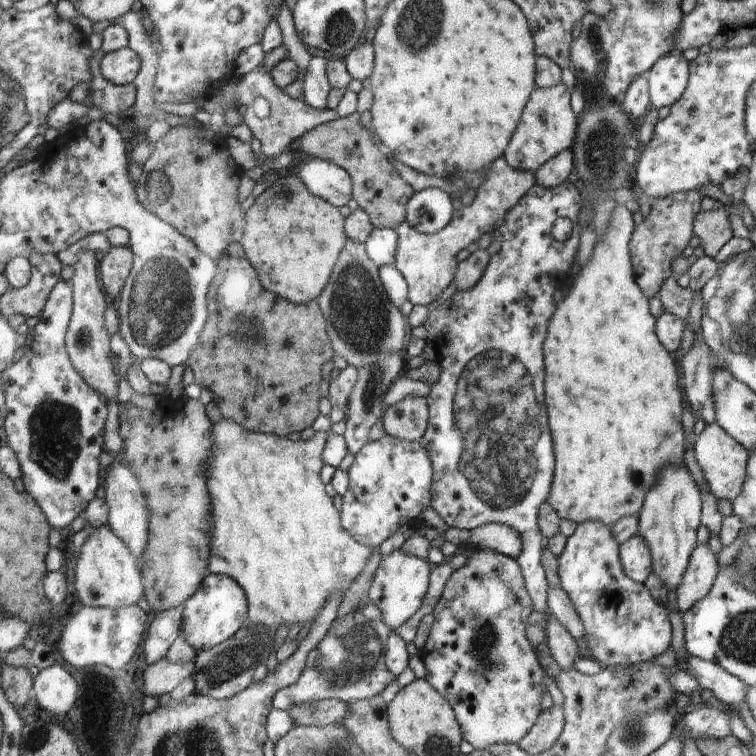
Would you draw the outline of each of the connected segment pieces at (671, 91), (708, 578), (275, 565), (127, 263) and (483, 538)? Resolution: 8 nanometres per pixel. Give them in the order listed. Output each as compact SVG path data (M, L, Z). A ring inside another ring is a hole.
M673 49L656 66L646 73L649 102L651 106L660 109L672 107L687 91L688 61L682 53Z
M699 542L691 555L690 565L681 586L676 589L677 606L681 613L692 609L692 606L703 600L715 585L719 574L716 554L707 542Z
M222 416L216 420L215 462L207 475L209 491L212 494L213 510L211 522L216 522L216 558L212 558L211 574L234 579L243 588L246 596L248 596L248 602L250 602L249 623L254 622L254 624L278 627L287 625L289 627L288 630L294 624L300 624L305 631L310 628L313 621L318 620L324 604L328 602L331 595L344 593L354 583L354 580L364 571L370 556L375 552L372 547L365 546L363 543L357 541L344 528L341 522L341 514L338 514L338 510L332 504L332 498L324 490L320 474L324 466L322 455L330 433L318 432L308 441L304 441L301 438L292 440L290 438L278 438L270 434L257 434L256 431L248 431L245 428L240 428L236 422L232 422L226 416Z
M128 245L114 247L101 256L101 275L104 288L114 301L120 300L128 283L135 260Z
M487 523L473 529L470 532L470 543L511 559L518 559L523 551L523 542L515 528L501 523Z

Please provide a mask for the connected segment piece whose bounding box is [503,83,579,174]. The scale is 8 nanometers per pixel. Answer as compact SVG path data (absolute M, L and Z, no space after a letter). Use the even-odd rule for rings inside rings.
M559 83L551 88L536 88L532 92L532 102L528 102L528 114L524 114L524 126L520 126L520 134L512 138L512 150L504 154L506 163L518 171L529 171L536 173L545 163L571 149L576 129L576 116L570 108L570 92L568 88Z

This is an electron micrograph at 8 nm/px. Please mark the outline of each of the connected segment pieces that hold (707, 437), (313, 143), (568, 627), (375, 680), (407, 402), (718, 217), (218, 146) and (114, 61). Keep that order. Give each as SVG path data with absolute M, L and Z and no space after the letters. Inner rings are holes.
M716 422L706 425L700 436L694 439L693 450L710 493L717 500L728 499L733 502L742 493L744 482L747 481L747 466L751 452L732 439Z
M354 112L348 117L338 117L310 130L303 135L300 150L311 157L327 159L342 167L354 183L352 199L356 200L361 210L367 212L374 228L387 227L395 230L406 221L406 204L414 190L398 176L394 166L386 158L386 152L378 150L378 146L372 142L372 131L362 128L362 124L358 122L360 116L358 112Z
M549 586L547 591L547 606L556 618L557 622L578 642L580 653L583 658L589 658L589 652L585 645L583 636L583 624L573 608L570 598L564 590L560 588L552 588Z
M360 609L348 614L340 622L339 629L335 629L333 633L329 629L324 639L309 653L301 678L293 686L281 689L273 697L275 708L288 712L293 705L299 703L335 699L348 704L359 699L368 699L380 695L386 686L396 679L391 672L388 672L385 664L387 639L390 635L391 629L383 624L382 620L368 620Z
M407 397L393 406L385 407L381 422L388 435L407 441L420 441L429 422L426 400Z
M726 206L718 210L705 211L696 218L696 238L700 240L704 253L712 260L734 237L730 218L729 210Z
M194 117L184 118L180 126L170 128L156 142L155 149L142 165L141 176L136 181L137 194L142 196L144 207L156 218L175 227L202 252L219 254L232 245L243 243L247 227L247 214L240 186L244 186L245 169L233 157L229 138L211 130L204 130Z
M129 46L120 51L106 54L102 62L104 77L109 82L115 82L117 85L132 83L140 68L140 58Z

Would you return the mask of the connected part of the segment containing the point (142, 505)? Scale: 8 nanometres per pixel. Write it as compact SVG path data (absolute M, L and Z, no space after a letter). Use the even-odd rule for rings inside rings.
M118 456L109 467L106 482L108 485L105 500L111 507L109 526L128 544L129 549L140 558L147 547L147 538L150 536L150 511L147 509L147 498L140 484L140 478L127 465L123 465L122 458Z

